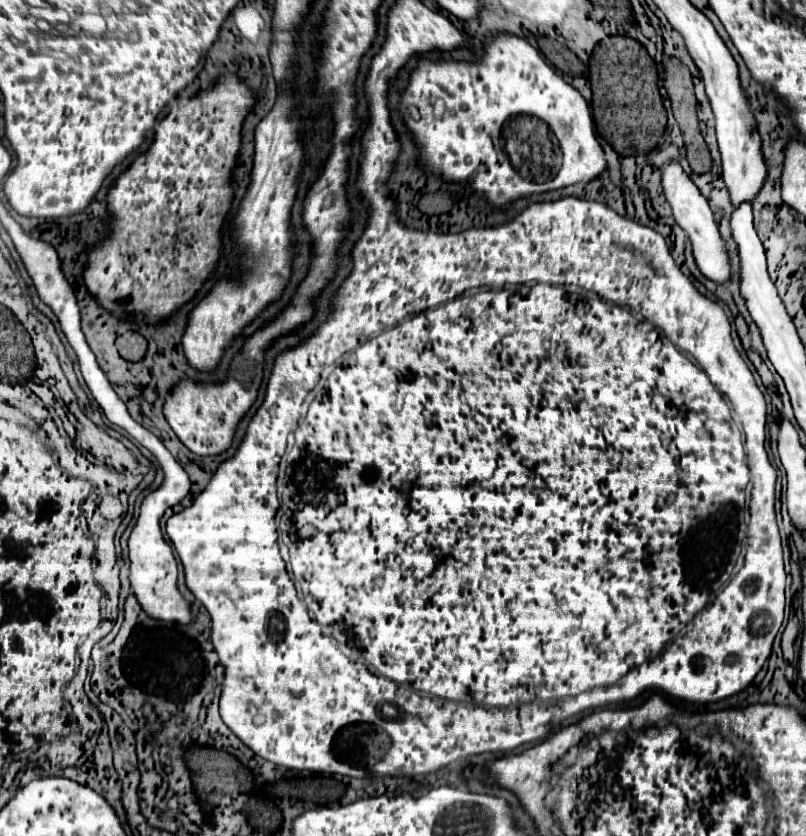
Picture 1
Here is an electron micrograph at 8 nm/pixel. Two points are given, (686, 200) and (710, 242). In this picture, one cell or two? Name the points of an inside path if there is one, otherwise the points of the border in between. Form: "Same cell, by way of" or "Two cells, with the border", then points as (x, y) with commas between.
Same cell, by way of (698, 221)

